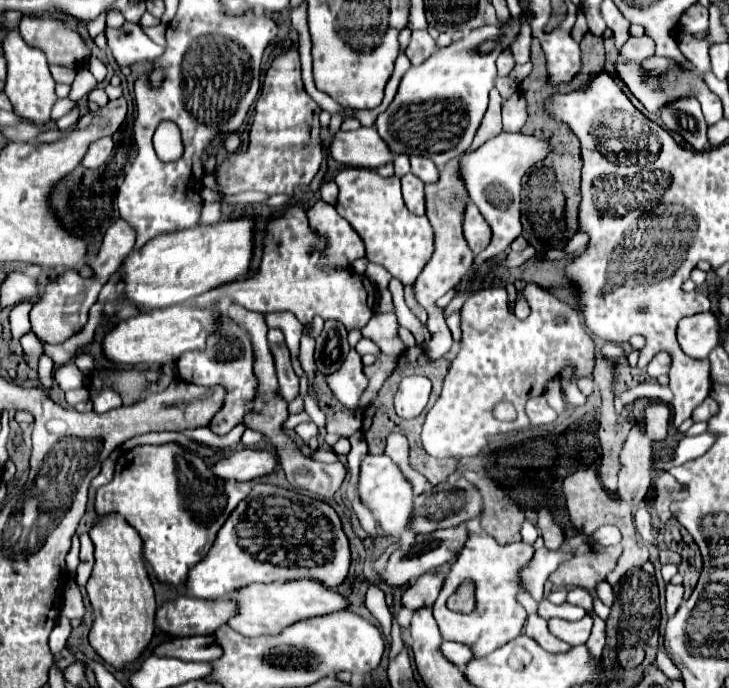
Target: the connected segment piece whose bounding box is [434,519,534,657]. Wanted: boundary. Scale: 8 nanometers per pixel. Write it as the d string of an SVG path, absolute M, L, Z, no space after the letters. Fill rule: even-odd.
M476 519L470 523L472 523L472 539L468 539L458 561L446 575L440 597L434 603L434 617L446 641L468 643L476 657L484 657L522 633L526 611L516 599L516 595L524 591L518 583L518 573L534 557L534 547L528 543L500 545L494 537L484 535ZM464 579L472 579L476 585L476 609L472 611L472 615L454 613L446 607L446 599L458 589L458 585Z

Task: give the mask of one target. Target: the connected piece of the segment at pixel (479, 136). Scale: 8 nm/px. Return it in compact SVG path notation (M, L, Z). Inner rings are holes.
M496 89L490 91L490 103L488 103L488 111L476 131L476 137L472 141L472 145L466 149L468 153L470 151L476 151L484 141L492 139L494 135L498 135L502 131L502 117L500 117L500 103L502 103L502 97Z

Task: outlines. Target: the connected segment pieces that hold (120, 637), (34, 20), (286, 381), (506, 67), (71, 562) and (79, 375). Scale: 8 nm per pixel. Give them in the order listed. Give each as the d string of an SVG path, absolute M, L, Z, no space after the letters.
M118 515L100 519L96 527L92 527L90 539L96 547L96 563L86 585L94 609L94 623L88 639L103 661L122 669L124 665L140 659L154 637L154 589L144 567L140 537L124 523L124 519L118 519Z
M26 15L20 23L20 35L30 47L44 51L48 63L78 65L90 55L80 33L56 19Z
M272 347L272 351L276 355L276 371L278 371L280 391L286 401L292 401L298 395L298 377L292 369L288 347Z
M506 49L504 53L500 53L498 57L498 75L508 75L512 69L514 69L514 57L512 57L512 51Z
M75 534L72 537L71 549L65 559L67 571L71 575L74 575L76 573L77 566L79 565L80 562L79 553L80 553L80 541L77 534Z
M68 361L66 365L60 365L54 369L54 379L60 385L62 391L86 387L86 375L74 365L74 361Z

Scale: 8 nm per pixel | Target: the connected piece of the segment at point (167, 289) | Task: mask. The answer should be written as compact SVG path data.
M242 215L226 219L216 225L198 225L192 229L180 229L162 233L146 243L140 251L132 251L124 263L126 299L140 307L142 313L162 307L172 307L190 301L220 285L232 283L250 271L254 255L256 217Z

